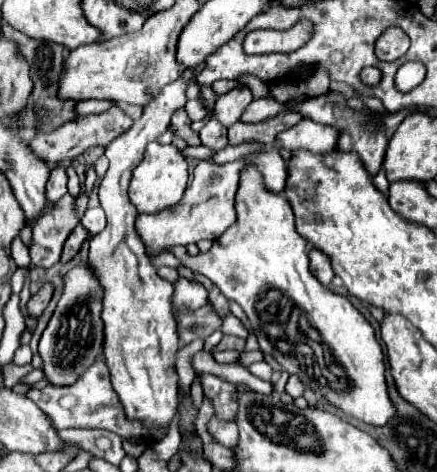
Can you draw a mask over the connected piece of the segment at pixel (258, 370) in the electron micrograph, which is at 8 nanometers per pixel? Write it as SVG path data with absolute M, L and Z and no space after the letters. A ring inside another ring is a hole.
M265 361L253 363L248 367L248 370L255 376L264 381L272 381L275 377L274 371Z

